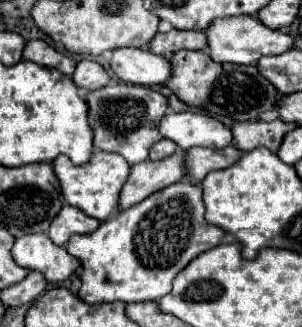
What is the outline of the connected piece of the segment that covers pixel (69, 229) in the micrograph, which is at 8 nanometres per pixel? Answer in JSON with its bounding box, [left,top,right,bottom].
[49,205,99,245]

